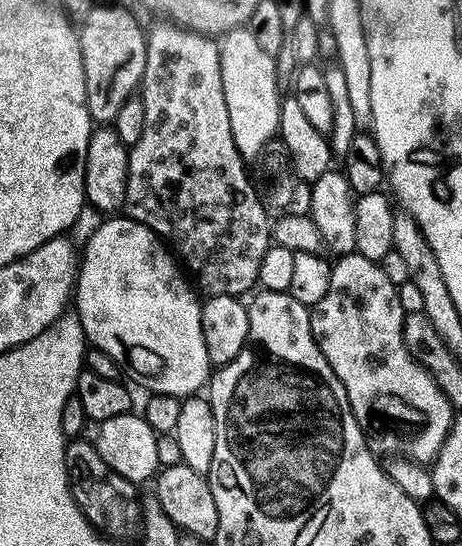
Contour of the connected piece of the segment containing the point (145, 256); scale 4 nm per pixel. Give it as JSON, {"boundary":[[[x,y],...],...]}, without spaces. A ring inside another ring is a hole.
{"boundary":[[[114,215],[103,220],[84,247],[86,253],[81,256],[76,273],[74,311],[86,333],[87,344],[108,353],[119,369],[130,374],[129,382],[139,383],[146,393],[171,395],[179,401],[197,396],[212,374],[204,345],[202,301],[194,293],[193,284],[182,278],[183,270],[165,242],[142,222]]]}

